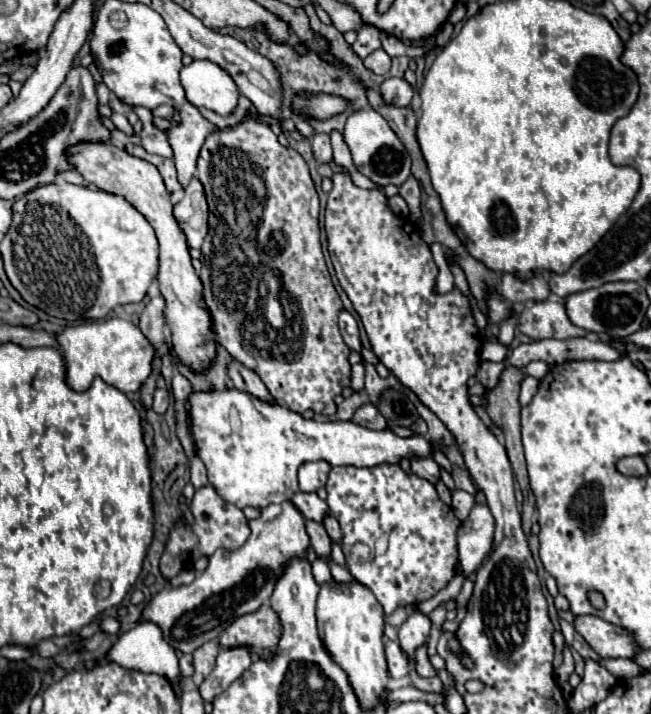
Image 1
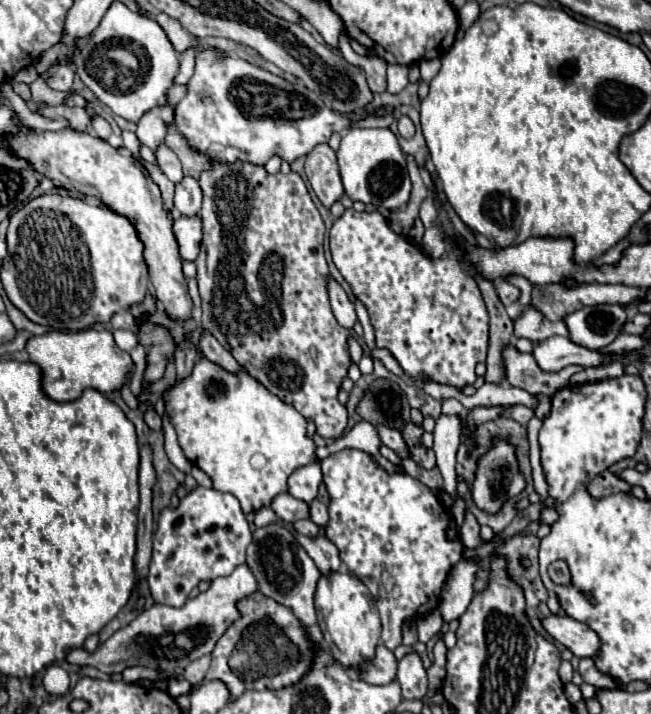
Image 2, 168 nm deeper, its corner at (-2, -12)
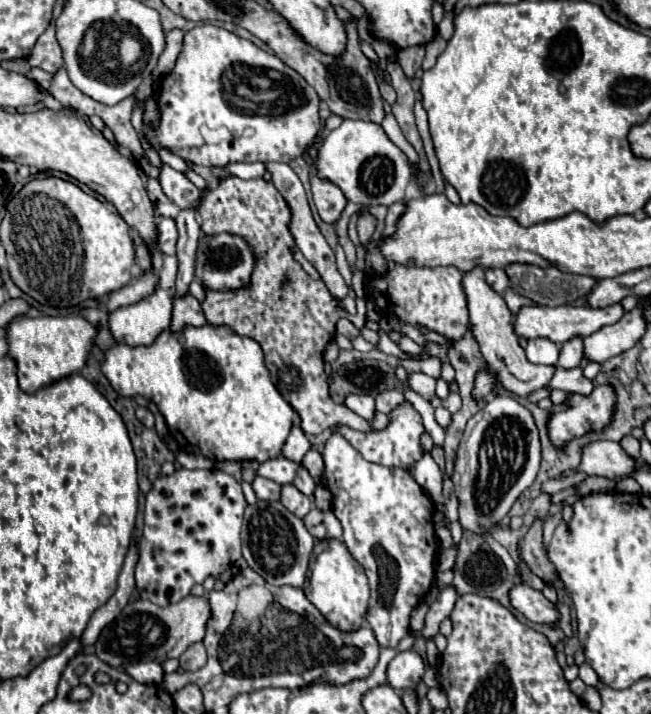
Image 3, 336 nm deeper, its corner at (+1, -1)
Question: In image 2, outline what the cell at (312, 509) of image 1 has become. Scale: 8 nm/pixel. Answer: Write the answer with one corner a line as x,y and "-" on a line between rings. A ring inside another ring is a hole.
280,494
272,500
272,510
278,514
278,518
286,522
294,520
308,520
310,518
310,508
302,500
294,500
290,494

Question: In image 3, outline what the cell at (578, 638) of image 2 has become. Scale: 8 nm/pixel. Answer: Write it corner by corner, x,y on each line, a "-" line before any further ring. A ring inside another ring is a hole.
517,583
509,591
509,601
511,605
521,611
529,621
533,623
557,623
559,613
553,603
549,603
541,591
535,591
523,583

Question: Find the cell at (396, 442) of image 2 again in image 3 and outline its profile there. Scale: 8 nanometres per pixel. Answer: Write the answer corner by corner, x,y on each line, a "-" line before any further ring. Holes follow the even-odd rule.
347,395
345,397
345,407
349,407
351,411
355,411
357,415
361,415
363,419
371,421
373,413
375,413
375,401
371,395

